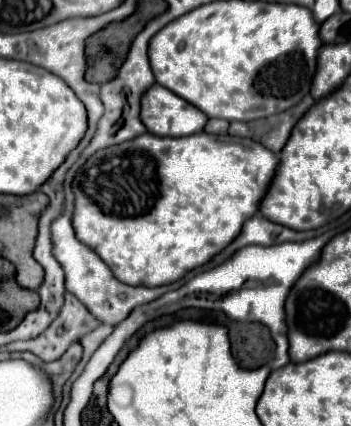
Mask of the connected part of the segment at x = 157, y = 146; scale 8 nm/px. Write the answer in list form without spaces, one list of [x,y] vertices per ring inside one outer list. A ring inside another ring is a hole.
[[[151,133],[141,135],[139,139],[133,139],[129,143],[121,143],[115,147],[107,147],[103,151],[97,151],[77,173],[73,181],[73,193],[75,193],[75,213],[73,213],[73,227],[75,235],[81,243],[91,247],[99,257],[105,259],[109,269],[115,273],[115,277],[127,285],[143,285],[143,287],[159,287],[159,285],[169,285],[185,277],[189,271],[209,263],[217,253],[221,253],[227,245],[235,241],[235,237],[241,233],[243,223],[251,219],[257,211],[259,205],[275,177],[275,171],[279,167],[279,157],[265,149],[261,143],[255,143],[251,139],[239,139],[239,143],[225,141],[217,135],[209,133],[193,133],[189,137],[157,137]]]

